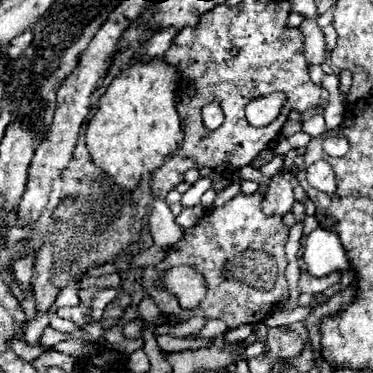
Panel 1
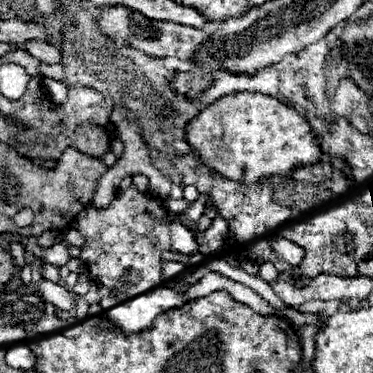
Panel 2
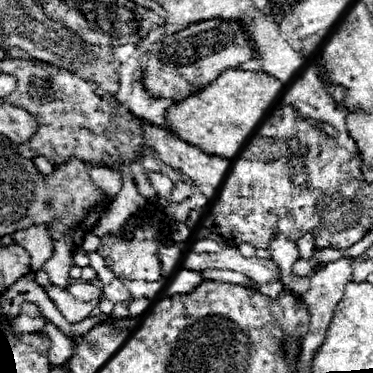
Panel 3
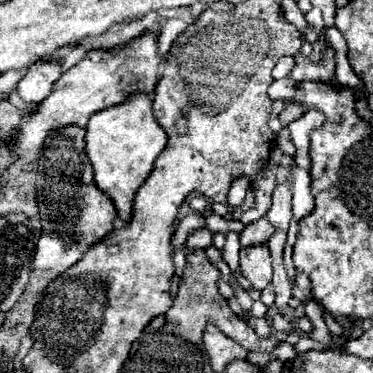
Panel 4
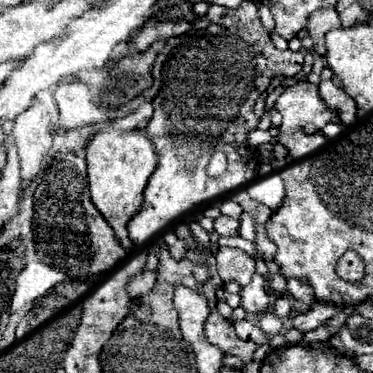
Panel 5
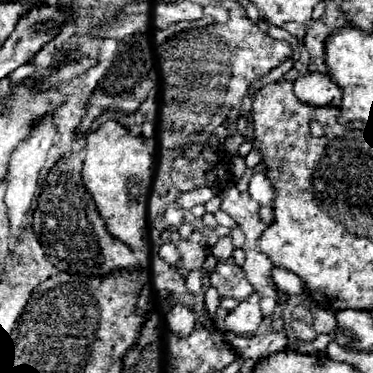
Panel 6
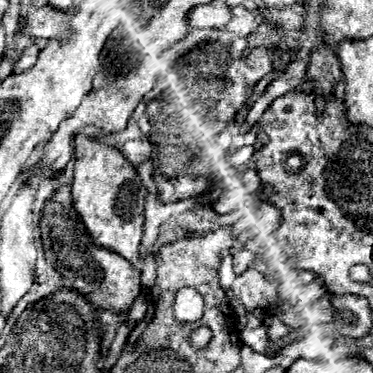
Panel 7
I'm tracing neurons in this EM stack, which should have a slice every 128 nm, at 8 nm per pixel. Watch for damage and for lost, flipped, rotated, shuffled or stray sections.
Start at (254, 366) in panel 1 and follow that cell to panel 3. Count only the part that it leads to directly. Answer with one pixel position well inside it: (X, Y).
(85, 293)

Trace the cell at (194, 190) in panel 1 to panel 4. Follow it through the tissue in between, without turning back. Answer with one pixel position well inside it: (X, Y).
(193, 222)

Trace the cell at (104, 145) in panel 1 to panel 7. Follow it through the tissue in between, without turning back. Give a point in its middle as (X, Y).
(108, 193)

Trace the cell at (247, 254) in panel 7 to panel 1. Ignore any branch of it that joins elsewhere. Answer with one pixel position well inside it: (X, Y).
(279, 199)

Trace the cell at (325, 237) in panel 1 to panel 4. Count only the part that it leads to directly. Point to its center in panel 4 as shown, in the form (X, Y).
(303, 202)

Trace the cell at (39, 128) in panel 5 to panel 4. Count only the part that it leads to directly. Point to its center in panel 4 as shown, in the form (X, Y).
(34, 87)

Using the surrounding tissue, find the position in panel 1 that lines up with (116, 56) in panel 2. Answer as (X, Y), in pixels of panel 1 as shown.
(44, 266)

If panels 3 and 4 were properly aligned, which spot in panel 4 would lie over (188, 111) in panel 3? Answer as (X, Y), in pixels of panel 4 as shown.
(119, 178)

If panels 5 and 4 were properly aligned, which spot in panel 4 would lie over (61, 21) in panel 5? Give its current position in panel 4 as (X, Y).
(74, 15)

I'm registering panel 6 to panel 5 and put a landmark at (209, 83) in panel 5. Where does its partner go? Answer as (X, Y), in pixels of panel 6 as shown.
(189, 73)

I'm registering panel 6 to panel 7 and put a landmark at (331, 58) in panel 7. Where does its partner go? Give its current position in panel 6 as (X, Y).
(328, 63)

